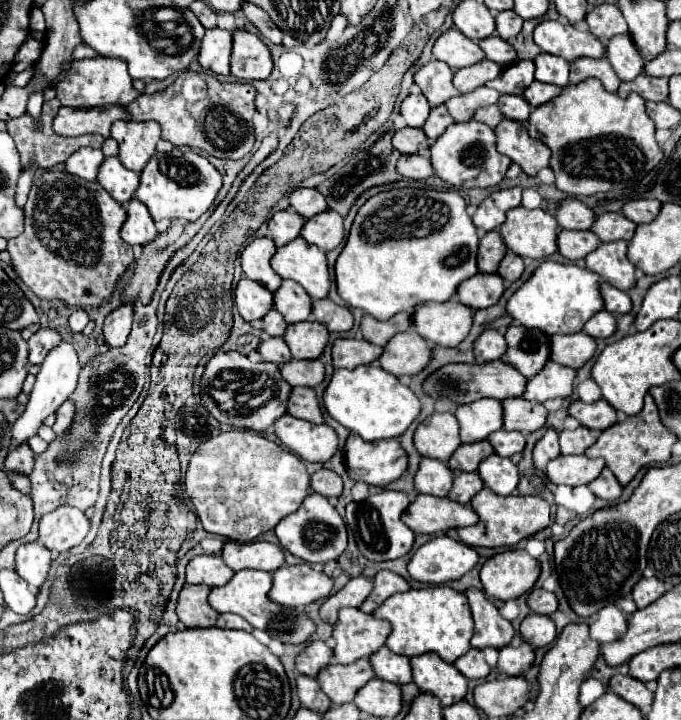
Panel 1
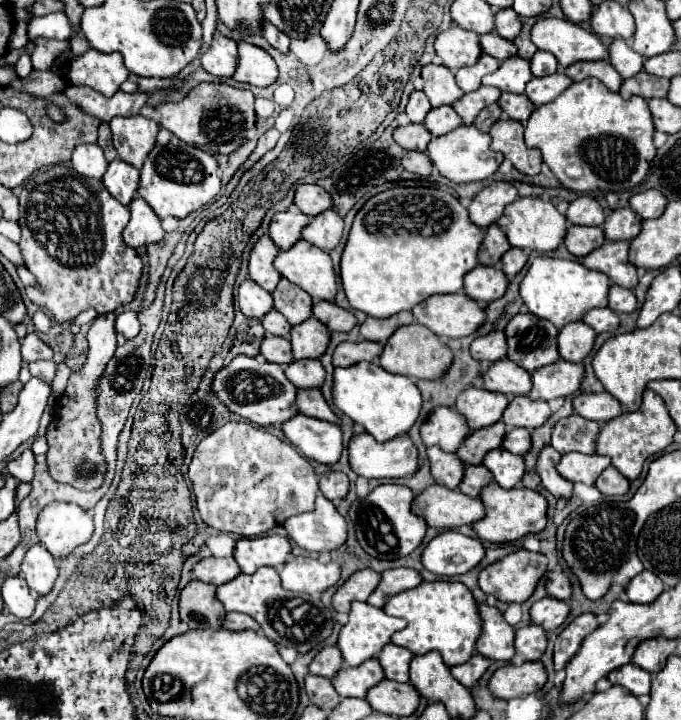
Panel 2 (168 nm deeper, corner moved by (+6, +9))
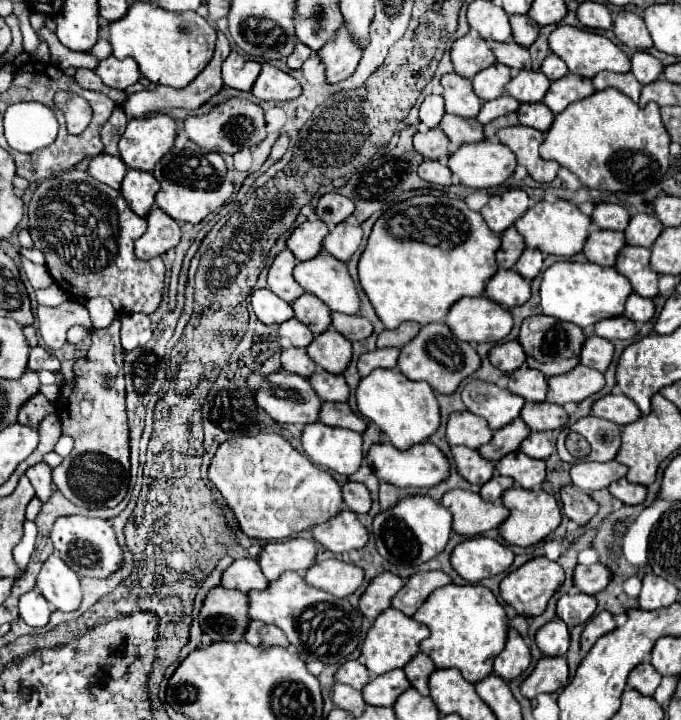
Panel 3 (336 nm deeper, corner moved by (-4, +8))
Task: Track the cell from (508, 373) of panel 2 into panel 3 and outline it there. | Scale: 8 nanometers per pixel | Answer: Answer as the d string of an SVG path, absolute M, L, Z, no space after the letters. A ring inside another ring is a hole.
M520 367L510 375L510 383L508 389L512 393L518 393L520 397L524 397L526 401L532 403L540 403L546 399L546 391L548 391L548 381L542 373L538 373L536 369L528 369L528 367Z

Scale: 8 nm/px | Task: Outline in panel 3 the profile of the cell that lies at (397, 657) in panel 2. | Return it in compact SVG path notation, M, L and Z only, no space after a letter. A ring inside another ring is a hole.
M418 653L406 667L404 673L408 677L408 681L412 683L412 687L422 693L428 695L428 679L430 675L436 671L436 665L430 661L430 657L426 657L426 653Z

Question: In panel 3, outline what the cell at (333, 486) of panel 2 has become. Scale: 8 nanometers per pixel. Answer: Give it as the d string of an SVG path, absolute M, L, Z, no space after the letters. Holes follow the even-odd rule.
M346 483L342 487L342 493L344 493L344 503L350 511L358 515L366 515L370 511L370 505L372 505L370 491L362 483Z

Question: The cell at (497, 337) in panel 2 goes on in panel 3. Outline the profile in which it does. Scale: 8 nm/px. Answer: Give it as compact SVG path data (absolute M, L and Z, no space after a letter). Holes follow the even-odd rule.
M508 341L508 343L496 345L490 351L490 363L510 375L510 373L514 373L514 369L518 369L526 363L526 353L518 341Z

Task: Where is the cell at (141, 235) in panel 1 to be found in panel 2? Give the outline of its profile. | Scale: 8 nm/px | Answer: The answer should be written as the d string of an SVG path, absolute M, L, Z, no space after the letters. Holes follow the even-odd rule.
M134 198L128 208L130 208L130 222L124 228L124 242L128 246L140 248L148 242L158 242L164 236L160 218L142 198Z

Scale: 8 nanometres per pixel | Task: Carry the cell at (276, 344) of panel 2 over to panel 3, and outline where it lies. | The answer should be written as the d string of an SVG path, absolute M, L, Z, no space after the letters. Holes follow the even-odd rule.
M290 347L282 351L282 367L288 373L296 373L300 377L310 377L316 371L314 361L308 357L306 349Z

